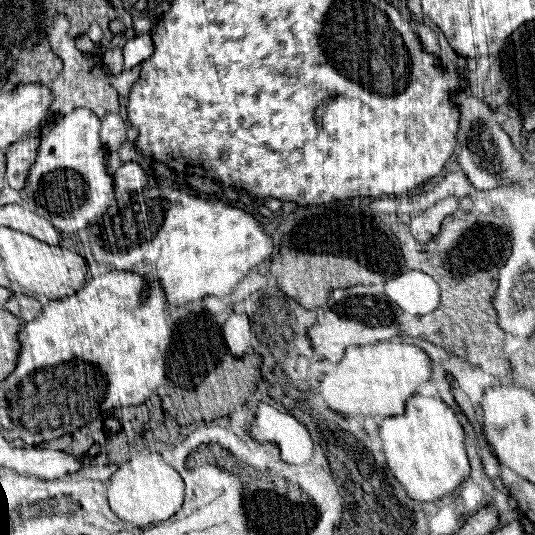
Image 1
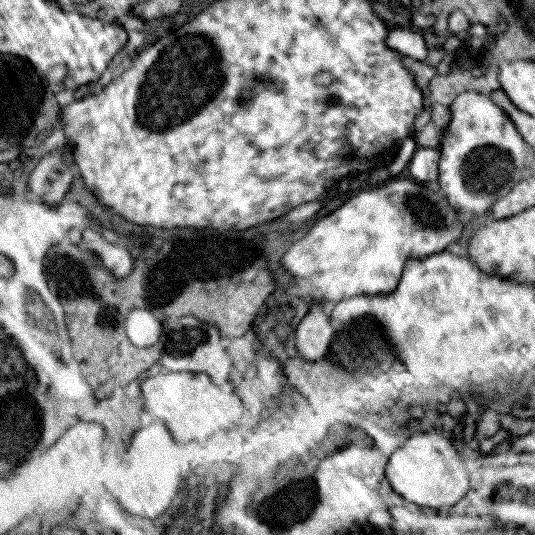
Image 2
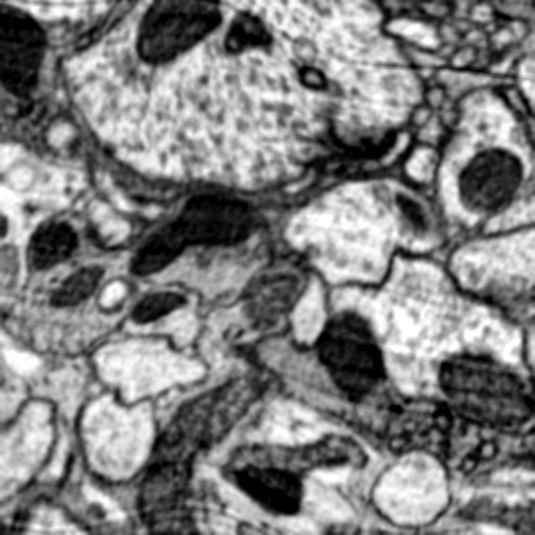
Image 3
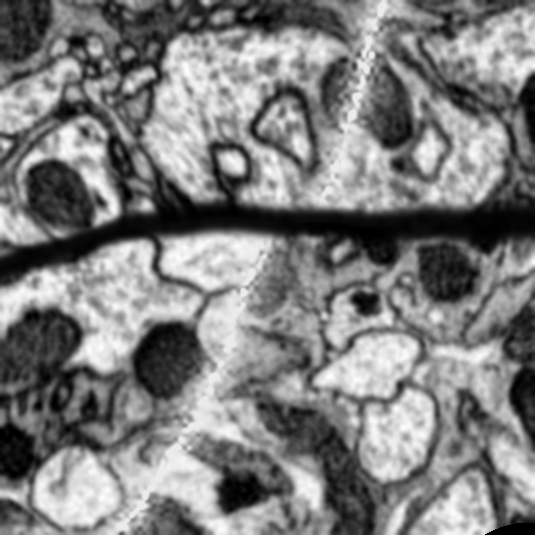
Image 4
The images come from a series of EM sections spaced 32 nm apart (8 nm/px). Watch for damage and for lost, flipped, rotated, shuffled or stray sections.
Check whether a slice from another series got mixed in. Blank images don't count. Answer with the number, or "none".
none

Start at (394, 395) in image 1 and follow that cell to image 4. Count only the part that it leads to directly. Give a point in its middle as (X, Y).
(376, 365)

